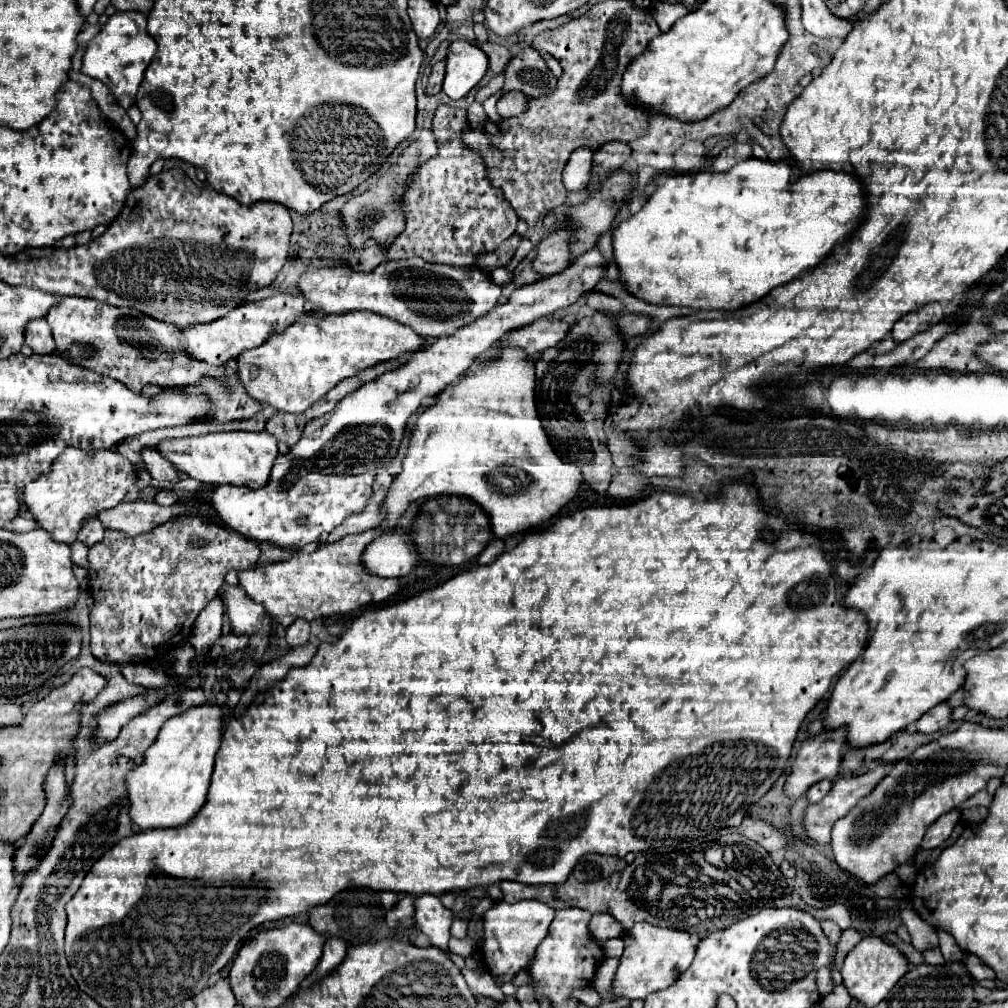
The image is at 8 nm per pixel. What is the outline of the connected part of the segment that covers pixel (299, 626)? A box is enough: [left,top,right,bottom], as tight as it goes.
[285,620,309,646]

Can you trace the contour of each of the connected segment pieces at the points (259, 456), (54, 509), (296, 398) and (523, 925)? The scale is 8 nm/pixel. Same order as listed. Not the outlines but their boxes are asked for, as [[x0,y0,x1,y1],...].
[[159,432,279,502],[21,448,137,544],[237,312,427,414],[479,902,555,984]]

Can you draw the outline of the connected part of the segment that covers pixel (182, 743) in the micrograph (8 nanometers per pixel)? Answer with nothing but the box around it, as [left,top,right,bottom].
[125,702,229,828]

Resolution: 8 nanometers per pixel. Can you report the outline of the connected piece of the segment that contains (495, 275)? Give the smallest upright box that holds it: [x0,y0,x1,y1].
[491,267,513,287]

